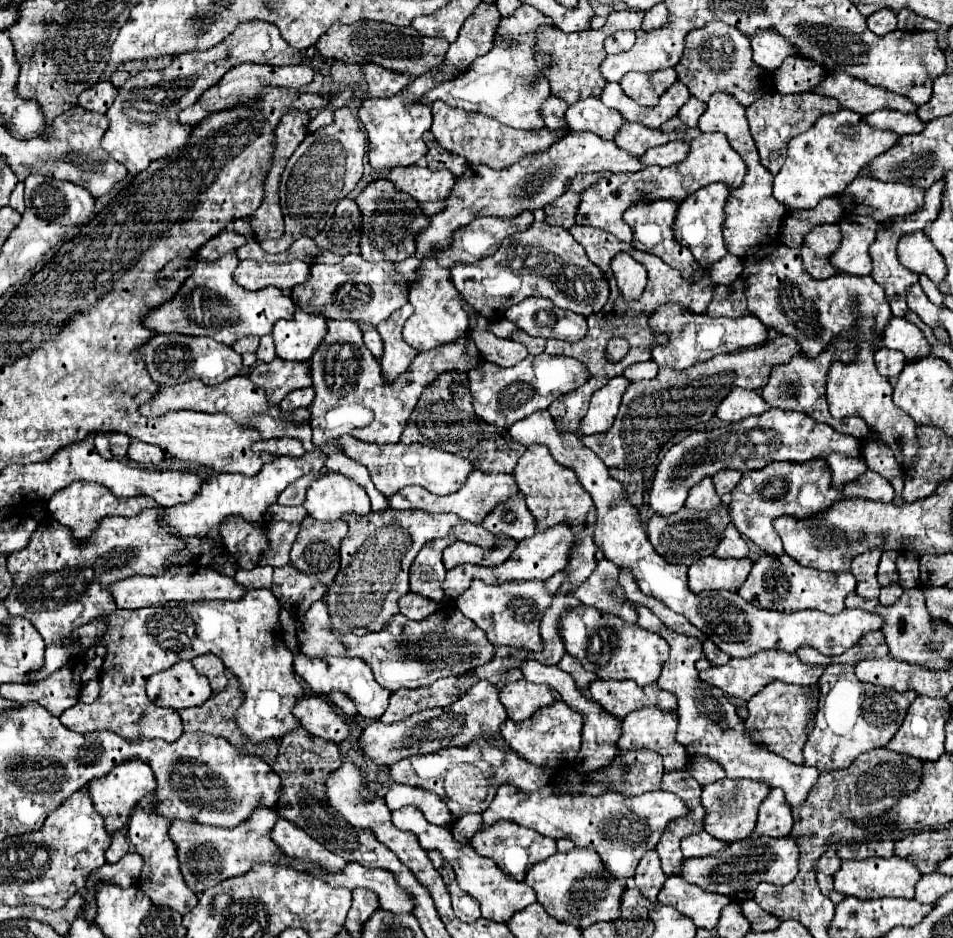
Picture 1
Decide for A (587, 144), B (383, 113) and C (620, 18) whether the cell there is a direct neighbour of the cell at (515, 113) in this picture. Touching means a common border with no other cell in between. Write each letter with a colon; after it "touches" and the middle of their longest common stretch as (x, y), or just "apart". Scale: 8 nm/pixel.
A: apart
B: touches (423, 103)
C: touches (542, 54)

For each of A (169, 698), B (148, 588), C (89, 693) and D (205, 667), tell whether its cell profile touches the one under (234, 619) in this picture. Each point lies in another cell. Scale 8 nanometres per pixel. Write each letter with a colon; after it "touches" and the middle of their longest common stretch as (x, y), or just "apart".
A: touches (159, 672)
B: touches (184, 602)
C: touches (97, 696)
D: touches (217, 657)

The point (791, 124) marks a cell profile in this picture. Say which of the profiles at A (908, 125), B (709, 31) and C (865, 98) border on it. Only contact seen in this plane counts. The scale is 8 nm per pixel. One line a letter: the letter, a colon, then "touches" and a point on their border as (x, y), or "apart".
A: apart
B: touches (759, 96)
C: touches (830, 96)

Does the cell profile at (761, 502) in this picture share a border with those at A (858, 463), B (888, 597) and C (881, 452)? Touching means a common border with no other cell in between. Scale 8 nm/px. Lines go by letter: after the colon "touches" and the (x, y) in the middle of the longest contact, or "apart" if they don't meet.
A: touches (846, 483)
B: apart
C: touches (887, 481)

